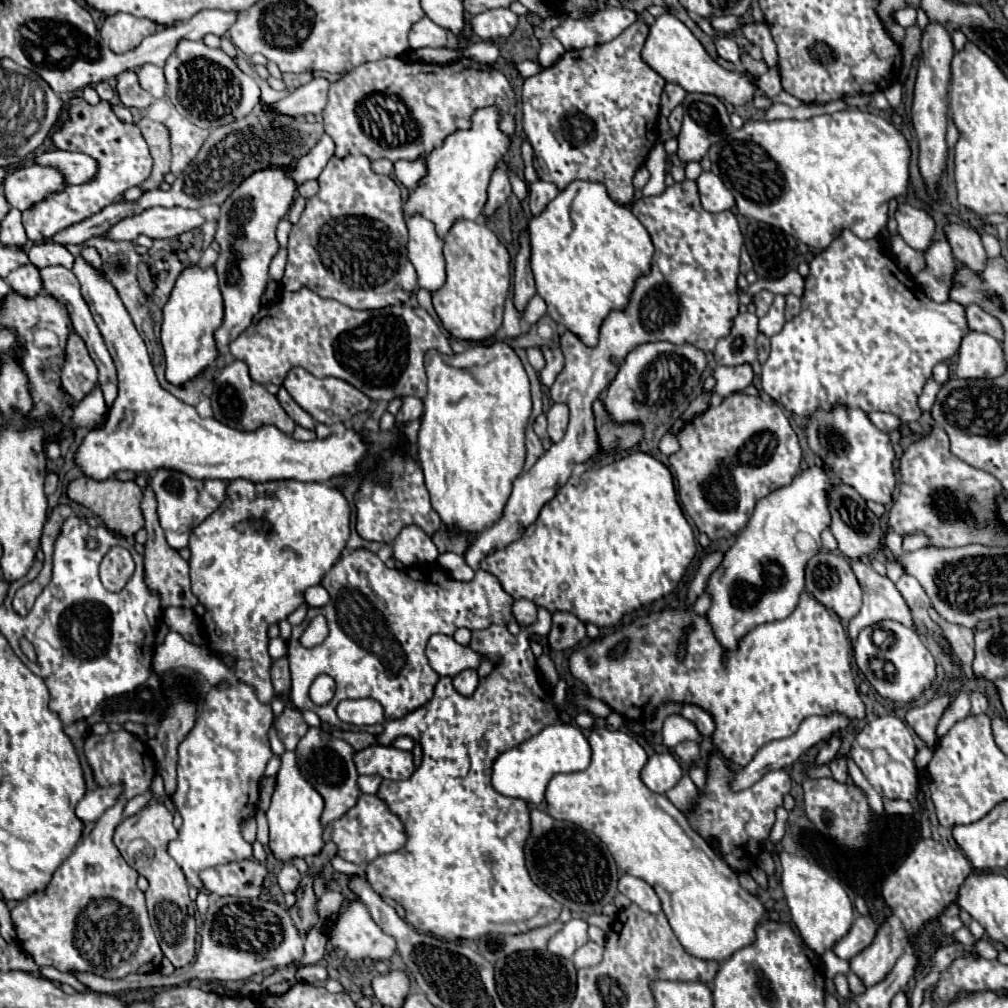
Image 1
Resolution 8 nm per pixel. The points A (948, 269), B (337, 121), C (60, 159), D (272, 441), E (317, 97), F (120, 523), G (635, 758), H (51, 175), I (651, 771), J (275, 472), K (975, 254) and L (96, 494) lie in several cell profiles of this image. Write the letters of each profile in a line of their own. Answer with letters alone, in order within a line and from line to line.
A
B
C
D J
E
F L
G
H
I
K

